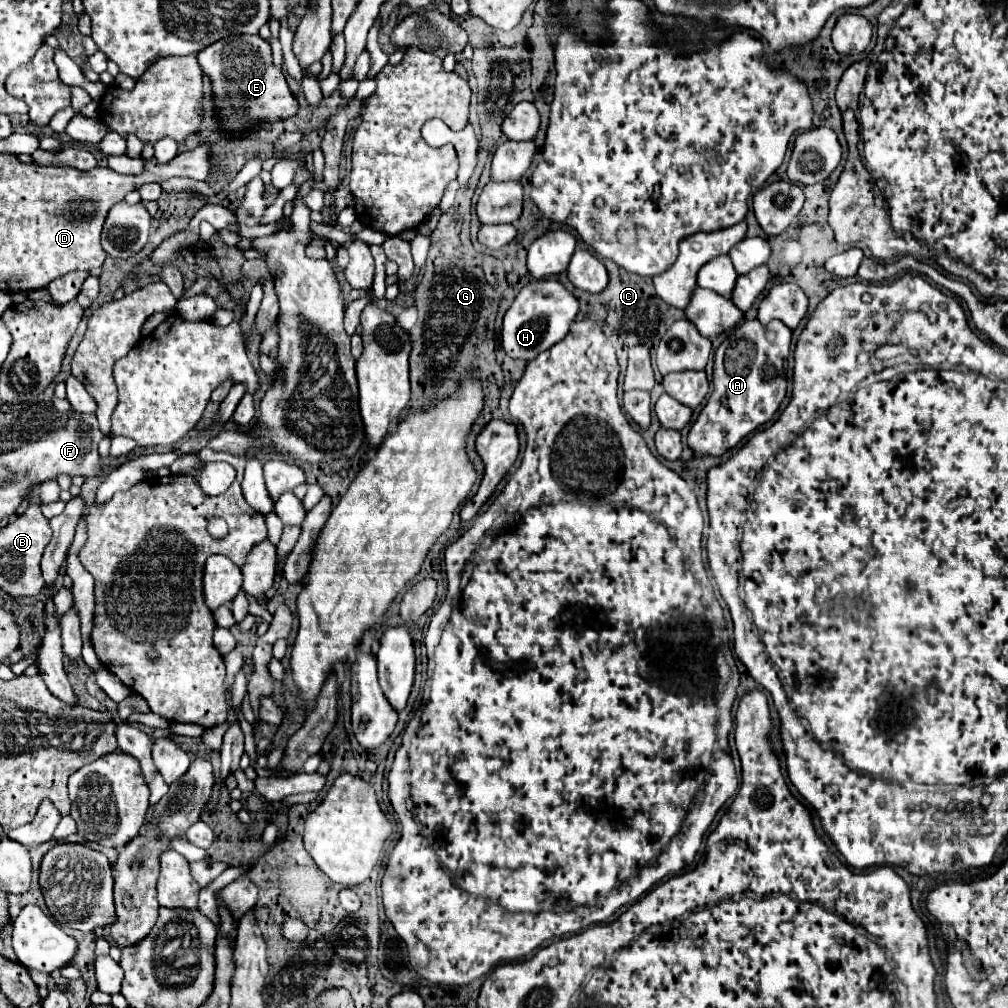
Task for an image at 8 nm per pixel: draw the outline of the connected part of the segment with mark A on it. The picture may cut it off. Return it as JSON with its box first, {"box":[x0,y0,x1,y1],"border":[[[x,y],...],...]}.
{"box":[687,320,791,456],"border":[[[747,320],[721,342],[715,352],[713,392],[687,434],[687,444],[693,452],[723,456],[745,436],[773,418],[787,392],[785,364],[789,348],[791,328],[779,320],[773,320],[767,326],[761,326],[759,320]]]}

